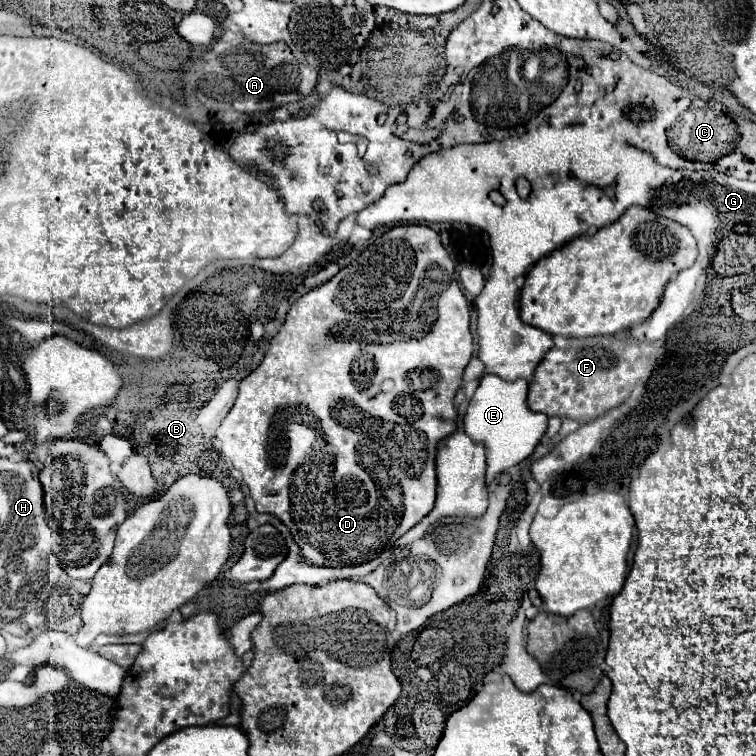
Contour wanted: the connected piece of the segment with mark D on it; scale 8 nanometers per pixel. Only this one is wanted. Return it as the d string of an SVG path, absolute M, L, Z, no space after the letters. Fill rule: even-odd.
M425 224L393 226L371 246L367 246L361 256L343 268L335 278L303 294L289 308L285 324L273 336L263 362L241 380L239 396L217 430L225 460L243 474L257 512L271 512L291 528L293 538L301 546L301 556L307 562L319 566L355 566L369 562L385 548L393 546L393 542L413 528L425 514L429 514L435 504L437 444L457 430L457 410L453 406L453 398L463 382L461 376L471 354L473 336L469 332L467 300L459 290L459 282L455 280L455 264L443 248L439 234Z

